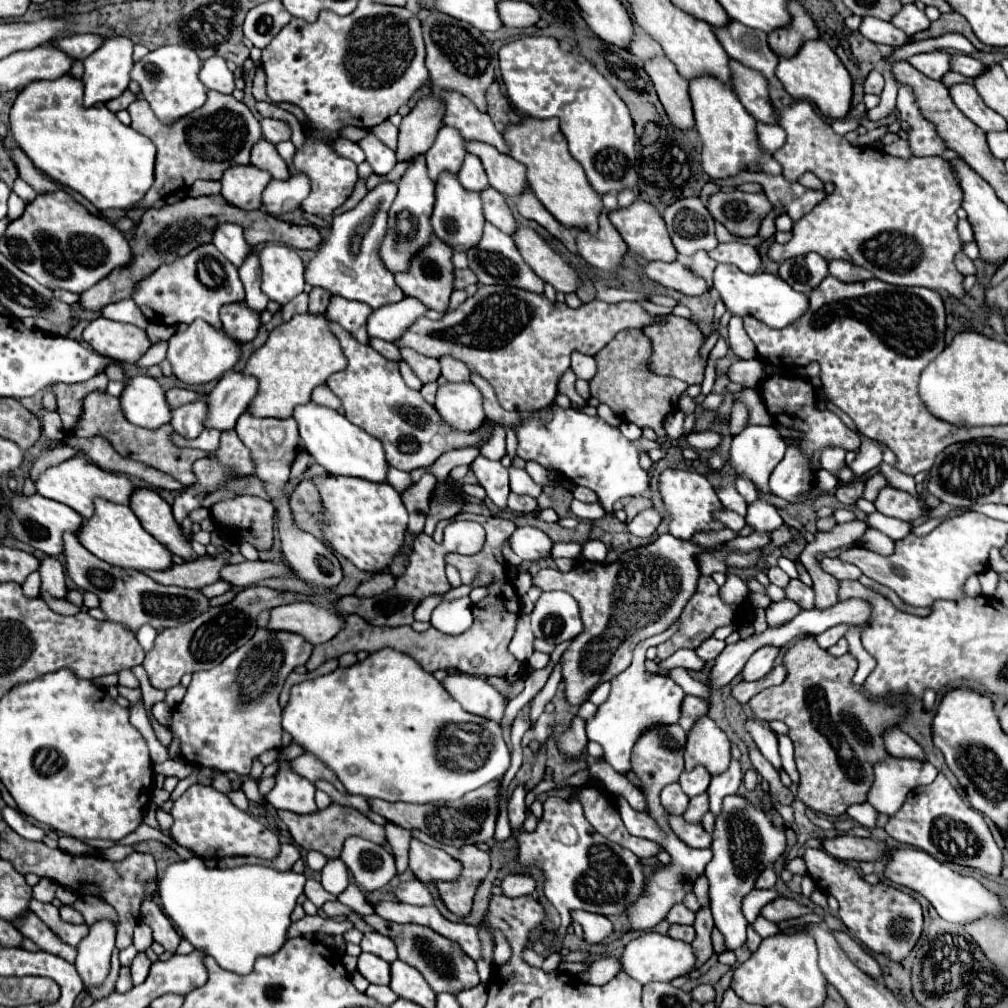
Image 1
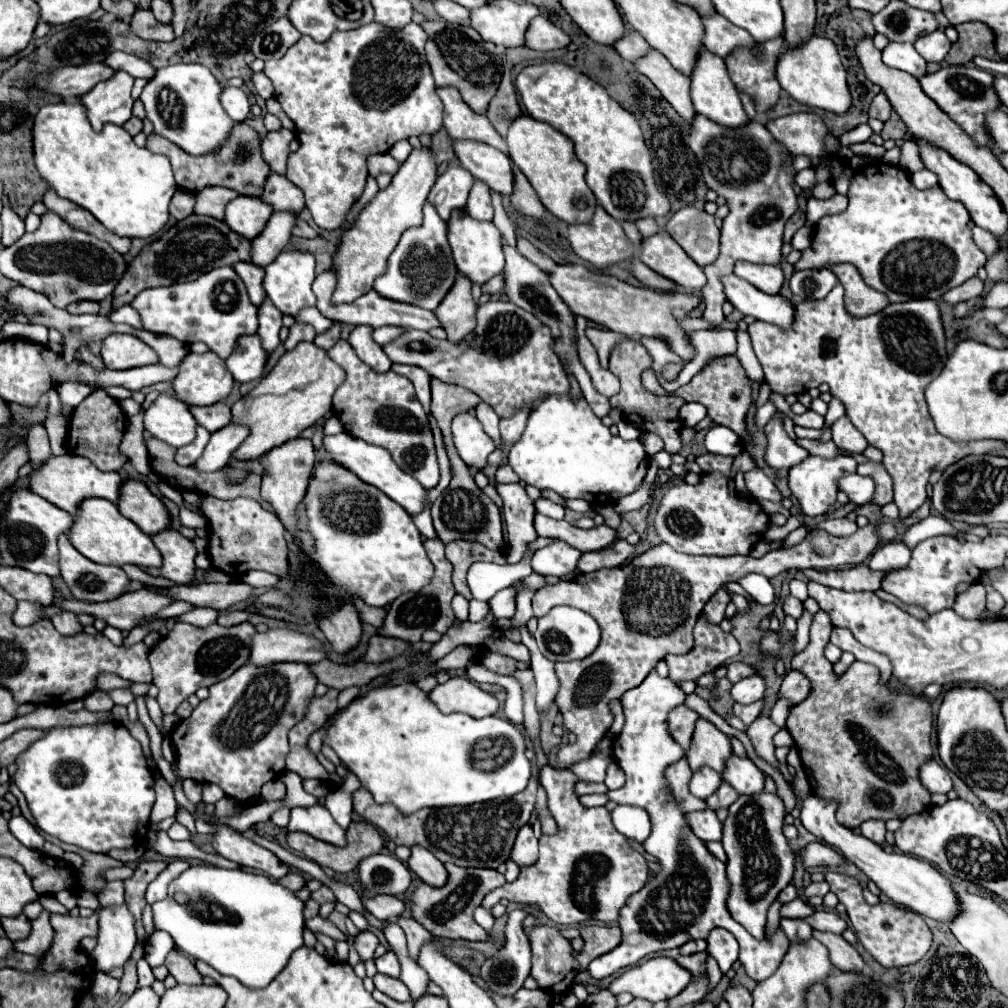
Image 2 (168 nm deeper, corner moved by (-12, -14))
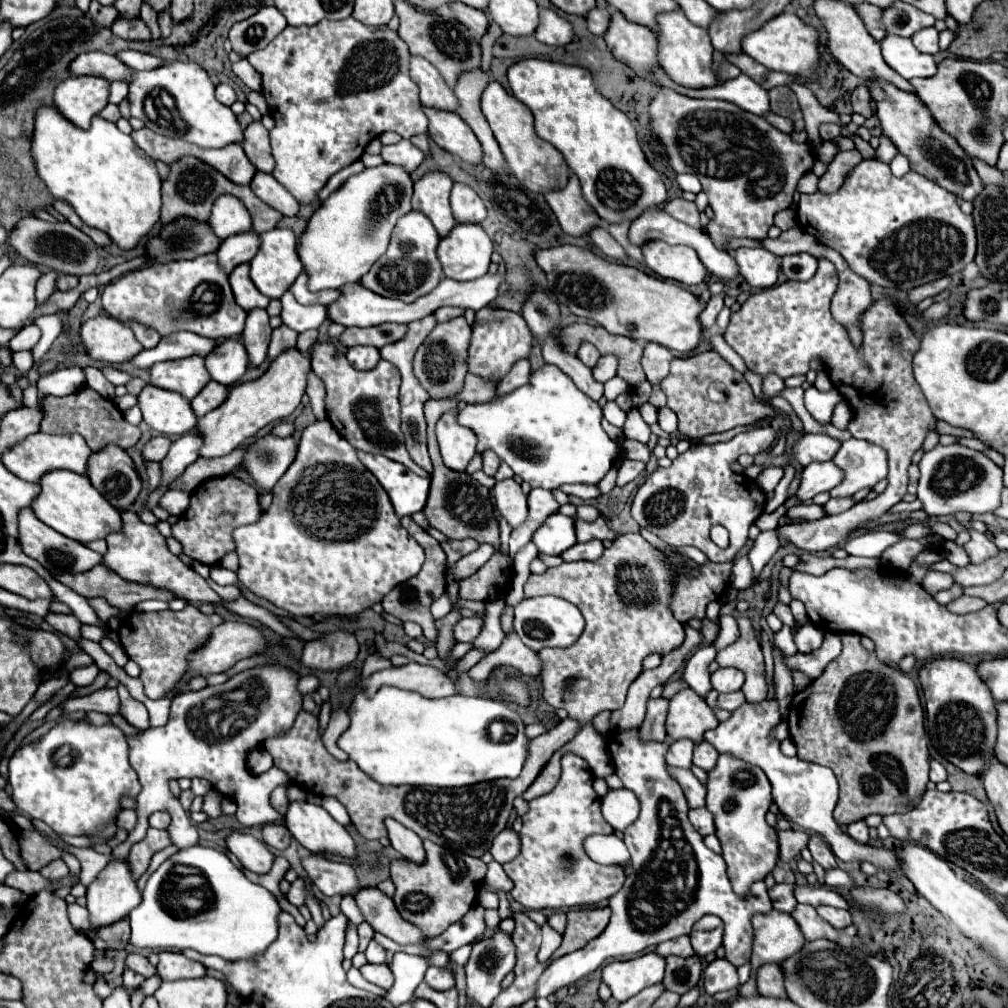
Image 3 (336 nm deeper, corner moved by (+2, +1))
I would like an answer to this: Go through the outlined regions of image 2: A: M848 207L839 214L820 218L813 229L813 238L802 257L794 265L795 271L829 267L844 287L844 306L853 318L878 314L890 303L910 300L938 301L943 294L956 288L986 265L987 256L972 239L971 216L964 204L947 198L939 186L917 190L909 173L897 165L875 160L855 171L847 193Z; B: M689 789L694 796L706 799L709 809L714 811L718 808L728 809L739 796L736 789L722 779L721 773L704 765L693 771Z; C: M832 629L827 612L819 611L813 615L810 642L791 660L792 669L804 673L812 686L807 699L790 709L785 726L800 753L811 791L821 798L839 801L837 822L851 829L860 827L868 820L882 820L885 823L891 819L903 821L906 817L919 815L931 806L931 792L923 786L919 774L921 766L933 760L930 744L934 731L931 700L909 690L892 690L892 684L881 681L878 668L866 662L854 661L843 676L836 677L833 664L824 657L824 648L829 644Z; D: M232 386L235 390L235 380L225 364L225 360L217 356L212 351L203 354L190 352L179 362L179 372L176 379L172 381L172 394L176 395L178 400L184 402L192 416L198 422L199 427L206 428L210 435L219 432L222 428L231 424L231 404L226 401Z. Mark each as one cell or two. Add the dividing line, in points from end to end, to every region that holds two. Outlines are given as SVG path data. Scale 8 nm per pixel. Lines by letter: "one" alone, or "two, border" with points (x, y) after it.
A: two, border (828, 266), (832, 263), (851, 263), (866, 283), (882, 292), (891, 302)
B: two, border (723, 779), (715, 790), (704, 798)
C: one
D: two, border (225, 401), (221, 400), (209, 405), (192, 405), (190, 407)

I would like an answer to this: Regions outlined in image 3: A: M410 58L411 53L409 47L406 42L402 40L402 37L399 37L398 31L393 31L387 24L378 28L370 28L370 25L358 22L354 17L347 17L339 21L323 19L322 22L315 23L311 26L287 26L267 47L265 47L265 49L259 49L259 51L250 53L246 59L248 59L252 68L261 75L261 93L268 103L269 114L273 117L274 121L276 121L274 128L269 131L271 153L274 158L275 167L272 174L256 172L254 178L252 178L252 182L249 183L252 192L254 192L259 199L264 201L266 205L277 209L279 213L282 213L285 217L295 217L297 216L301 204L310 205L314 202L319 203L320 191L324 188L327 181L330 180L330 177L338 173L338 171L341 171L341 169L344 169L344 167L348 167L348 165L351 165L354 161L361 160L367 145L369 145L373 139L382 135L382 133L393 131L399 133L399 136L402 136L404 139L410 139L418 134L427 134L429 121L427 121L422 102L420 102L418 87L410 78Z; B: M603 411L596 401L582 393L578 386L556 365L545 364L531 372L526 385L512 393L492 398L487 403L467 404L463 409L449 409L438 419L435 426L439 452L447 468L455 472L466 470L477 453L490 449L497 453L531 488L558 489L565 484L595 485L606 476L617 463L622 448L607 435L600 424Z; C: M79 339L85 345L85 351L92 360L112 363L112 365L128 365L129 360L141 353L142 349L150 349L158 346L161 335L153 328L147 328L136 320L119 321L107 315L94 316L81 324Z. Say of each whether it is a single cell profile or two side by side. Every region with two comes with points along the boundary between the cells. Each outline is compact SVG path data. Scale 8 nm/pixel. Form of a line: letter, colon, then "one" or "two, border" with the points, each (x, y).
A: two, border (272, 174), (286, 189), (300, 204)
B: two, border (458, 410), (457, 421), (474, 434), (477, 439), (476, 450), (478, 452)
C: two, border (122, 322), (129, 328), (143, 347)

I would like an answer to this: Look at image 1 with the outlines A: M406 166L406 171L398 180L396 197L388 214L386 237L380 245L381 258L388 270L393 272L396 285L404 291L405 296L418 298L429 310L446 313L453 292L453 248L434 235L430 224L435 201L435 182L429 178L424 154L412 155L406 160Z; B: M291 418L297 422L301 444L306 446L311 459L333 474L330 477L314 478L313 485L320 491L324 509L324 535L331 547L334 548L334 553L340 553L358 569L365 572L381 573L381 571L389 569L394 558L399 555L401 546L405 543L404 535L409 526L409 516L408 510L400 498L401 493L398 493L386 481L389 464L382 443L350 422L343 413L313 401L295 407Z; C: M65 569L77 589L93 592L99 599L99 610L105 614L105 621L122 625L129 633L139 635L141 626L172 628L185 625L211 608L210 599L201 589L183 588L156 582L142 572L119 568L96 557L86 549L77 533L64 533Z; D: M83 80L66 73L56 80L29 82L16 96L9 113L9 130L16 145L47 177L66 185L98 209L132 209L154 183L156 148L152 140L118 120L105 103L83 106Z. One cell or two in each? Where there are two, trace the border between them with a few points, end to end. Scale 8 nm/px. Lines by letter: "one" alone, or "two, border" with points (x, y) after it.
A: two, border (432, 232), (428, 236), (428, 240), (408, 258), (405, 268), (393, 273)
B: two, border (333, 475), (349, 475), (363, 477), (372, 481), (385, 481)
C: one
D: one

